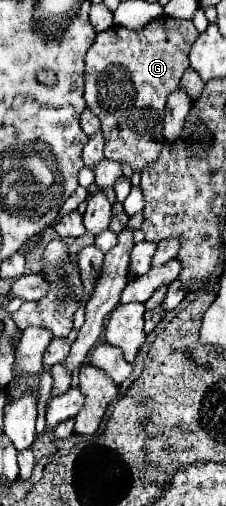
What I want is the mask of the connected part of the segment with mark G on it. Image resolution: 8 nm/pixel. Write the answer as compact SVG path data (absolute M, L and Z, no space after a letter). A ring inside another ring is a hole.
M157 17L141 31L129 31L125 27L113 25L111 29L97 35L95 43L89 47L85 57L85 103L101 119L101 129L105 133L105 157L113 161L125 161L133 171L141 171L147 163L157 159L163 143L163 117L165 117L165 99L179 85L181 75L185 73L189 49L197 39L199 31L189 19ZM129 75L135 89L133 101L129 91Z

